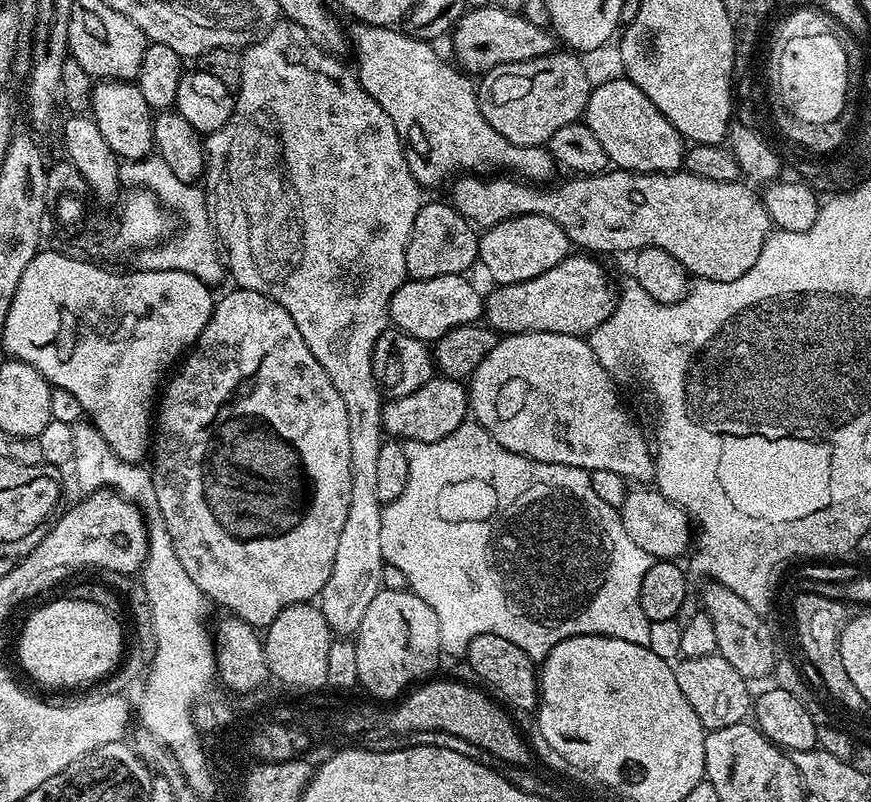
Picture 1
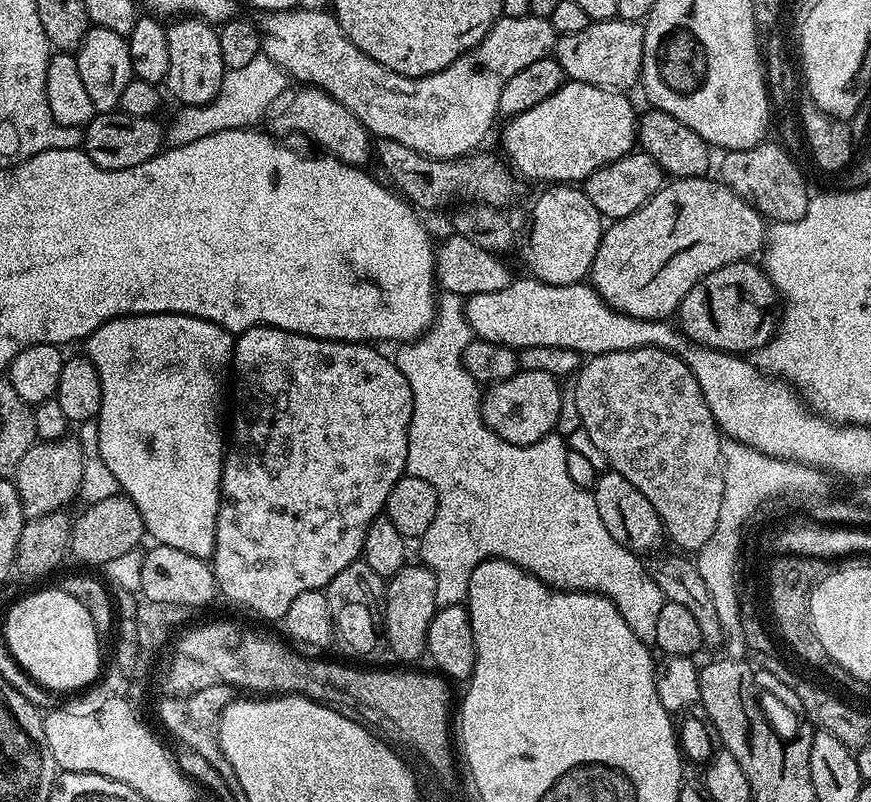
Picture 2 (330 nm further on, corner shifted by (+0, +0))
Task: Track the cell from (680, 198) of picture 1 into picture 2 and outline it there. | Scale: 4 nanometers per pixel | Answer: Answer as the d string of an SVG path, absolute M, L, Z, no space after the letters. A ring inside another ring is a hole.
M377 139L374 144L374 160L384 167L391 187L420 210L444 208L447 204L455 205L457 202L479 202L503 209L504 204L510 203L515 198L521 181L499 155L480 155L469 154L454 160L435 160L426 154L418 154L418 150L410 150L410 146L402 146L402 142Z

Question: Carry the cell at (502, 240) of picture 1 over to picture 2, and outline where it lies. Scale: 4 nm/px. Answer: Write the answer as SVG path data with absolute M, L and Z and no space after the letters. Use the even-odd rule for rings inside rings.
M552 186L536 200L528 220L528 237L524 240L524 264L537 280L554 286L581 283L591 273L594 254L598 254L606 221L586 198L583 187Z

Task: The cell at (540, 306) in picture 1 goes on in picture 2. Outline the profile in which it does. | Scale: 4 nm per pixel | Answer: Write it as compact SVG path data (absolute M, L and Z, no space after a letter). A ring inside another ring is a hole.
M695 176L694 178L673 179L671 182L665 183L664 187L656 192L648 199L648 201L638 210L634 210L634 214L630 214L621 220L611 221L604 229L604 236L600 240L598 246L598 254L594 254L594 262L590 273L590 283L596 289L598 295L609 304L614 310L624 312L628 316L633 316L639 320L663 320L669 319L668 315L675 313L679 309L682 298L686 298L686 294L690 294L690 290L702 278L706 278L706 274L714 274L714 270L718 270L727 264L739 264L752 258L752 255L759 253L766 244L766 220L760 215L760 211L755 206L742 199L742 197L733 190L731 186L721 182L719 179L712 180L708 176Z

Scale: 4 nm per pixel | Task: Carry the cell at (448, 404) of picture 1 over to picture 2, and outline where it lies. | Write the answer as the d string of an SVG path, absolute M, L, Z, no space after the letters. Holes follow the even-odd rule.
M546 370L518 371L510 378L499 380L483 393L480 417L492 433L508 443L526 447L557 431L564 396L560 393L561 381Z

